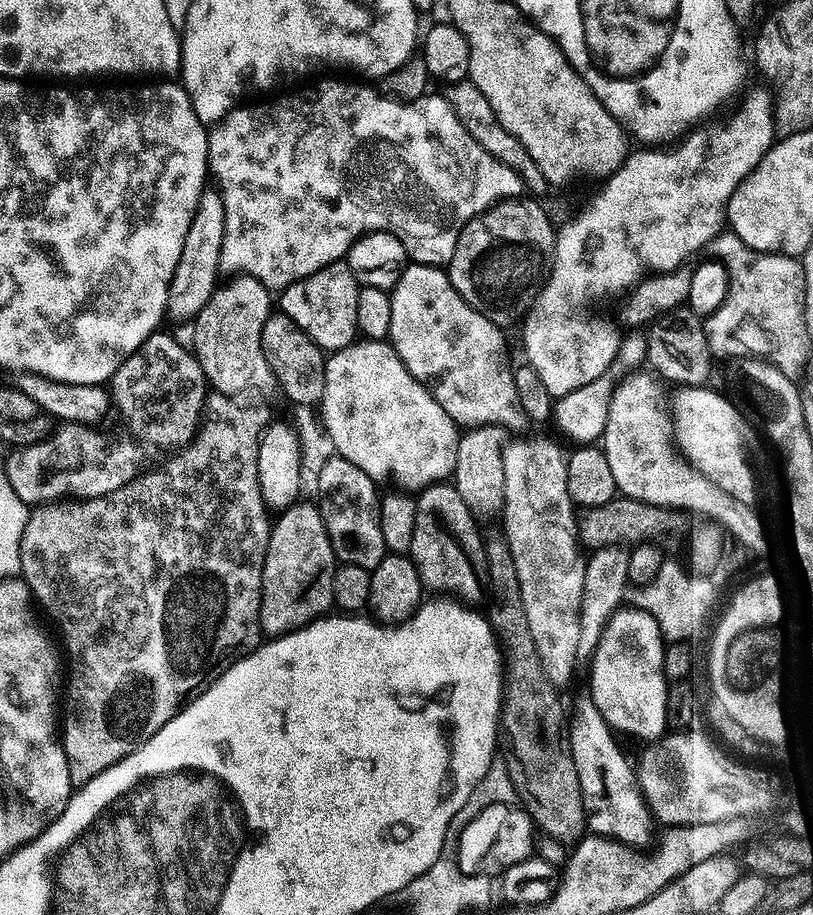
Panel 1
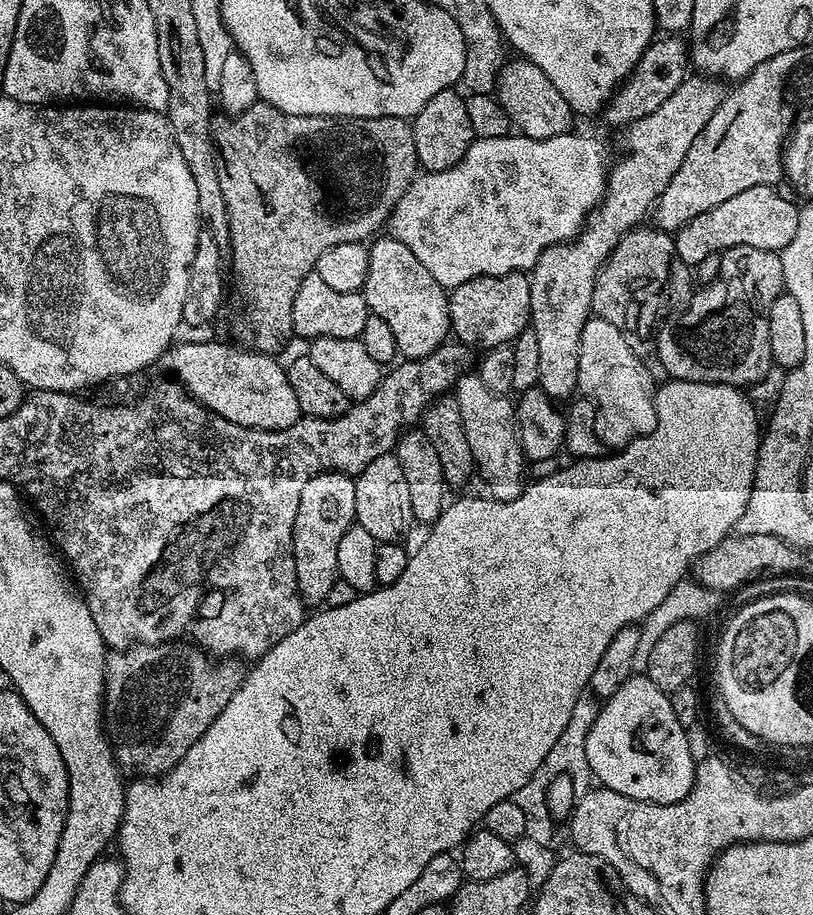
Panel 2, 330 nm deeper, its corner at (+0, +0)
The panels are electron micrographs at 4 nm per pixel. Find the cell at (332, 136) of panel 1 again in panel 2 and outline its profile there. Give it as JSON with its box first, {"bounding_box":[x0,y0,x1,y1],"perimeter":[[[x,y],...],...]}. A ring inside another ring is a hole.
{"bounding_box":[398,131,606,290],"perimeter":[[[575,131],[568,132],[565,136],[555,136],[545,140],[535,140],[523,134],[509,134],[498,138],[486,138],[485,136],[473,139],[472,145],[466,150],[466,154],[454,166],[449,168],[437,168],[429,171],[428,176],[413,179],[406,198],[398,205],[398,213],[404,219],[404,233],[399,233],[399,240],[434,274],[434,278],[446,290],[457,288],[459,284],[465,284],[476,279],[477,276],[510,276],[519,273],[519,268],[531,270],[536,266],[536,260],[550,247],[551,244],[563,244],[575,237],[584,227],[584,221],[600,203],[606,191],[606,164],[604,168],[604,148],[596,140],[588,136],[576,136]]]}

